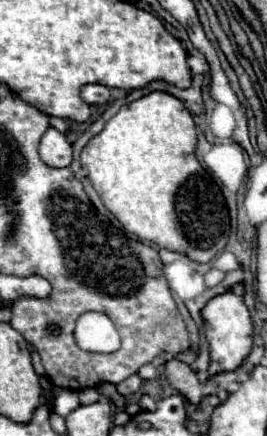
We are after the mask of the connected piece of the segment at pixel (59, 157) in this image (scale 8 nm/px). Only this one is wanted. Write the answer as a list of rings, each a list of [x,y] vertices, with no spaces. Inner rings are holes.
[[[49,126],[41,138],[39,156],[51,168],[67,168],[73,160],[73,150],[71,150],[71,144],[65,138],[65,134],[61,134],[53,126]]]

